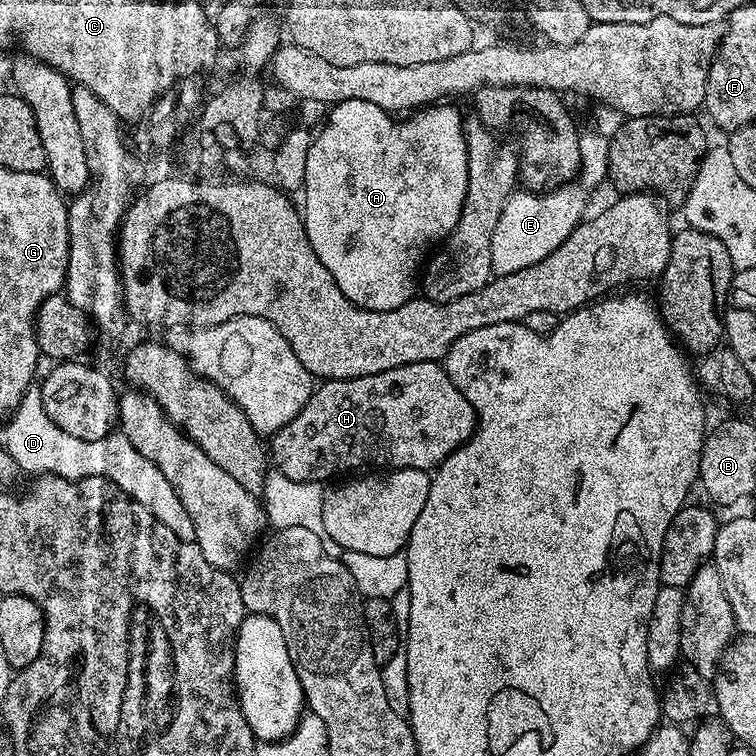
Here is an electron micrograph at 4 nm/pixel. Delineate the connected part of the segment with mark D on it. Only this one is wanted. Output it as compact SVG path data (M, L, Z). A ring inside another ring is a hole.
M25 395L3 428L2 447L9 452L21 473L51 474L67 480L105 476L128 496L140 492L136 484L144 484L144 488L148 488L148 476L144 476L144 468L140 468L140 464L144 464L147 458L138 454L138 450L134 450L134 446L123 434L109 434L97 440L74 438L74 434L66 434L50 422L39 395Z

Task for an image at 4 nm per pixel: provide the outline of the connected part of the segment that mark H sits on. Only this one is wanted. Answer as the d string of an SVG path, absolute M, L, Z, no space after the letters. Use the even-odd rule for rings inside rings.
M435 360L414 362L373 376L323 381L296 417L271 437L270 460L290 479L319 482L327 482L335 472L344 472L348 467L356 468L359 464L377 464L380 470L435 470L449 454L471 440L477 428L476 412L470 402L466 402L458 386L454 386L443 363Z

